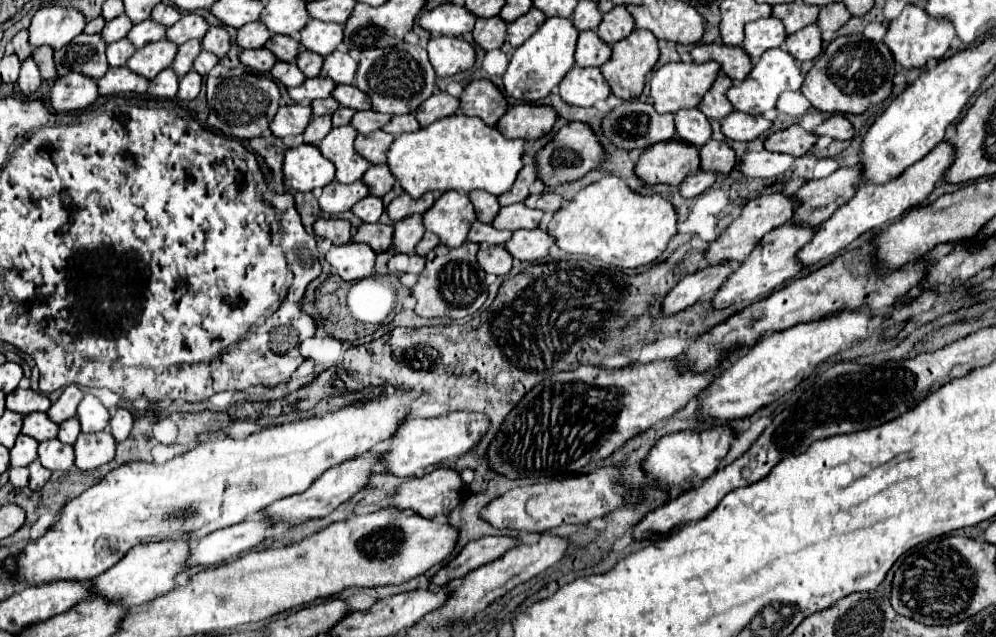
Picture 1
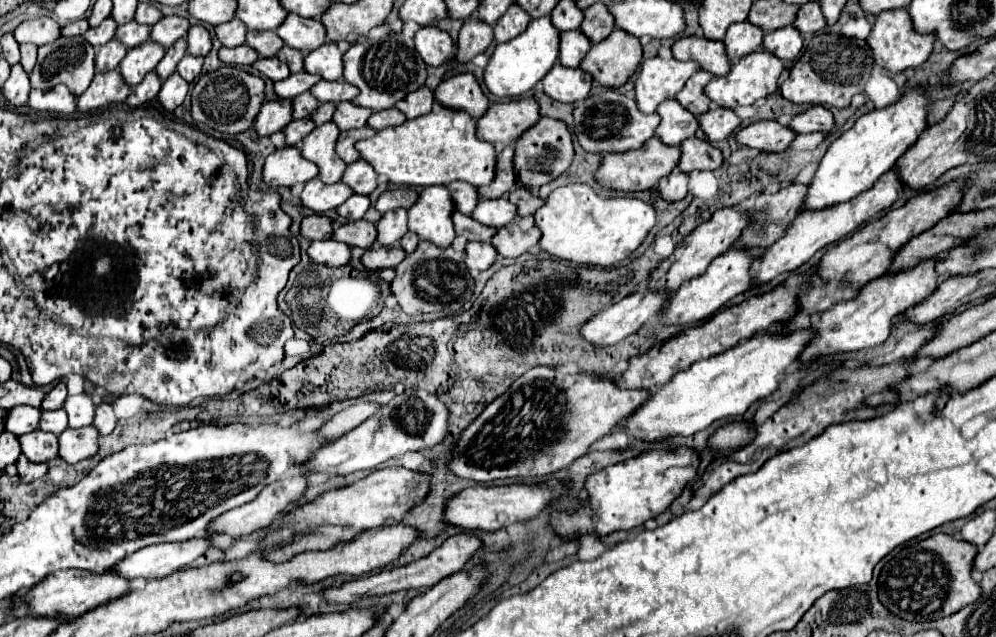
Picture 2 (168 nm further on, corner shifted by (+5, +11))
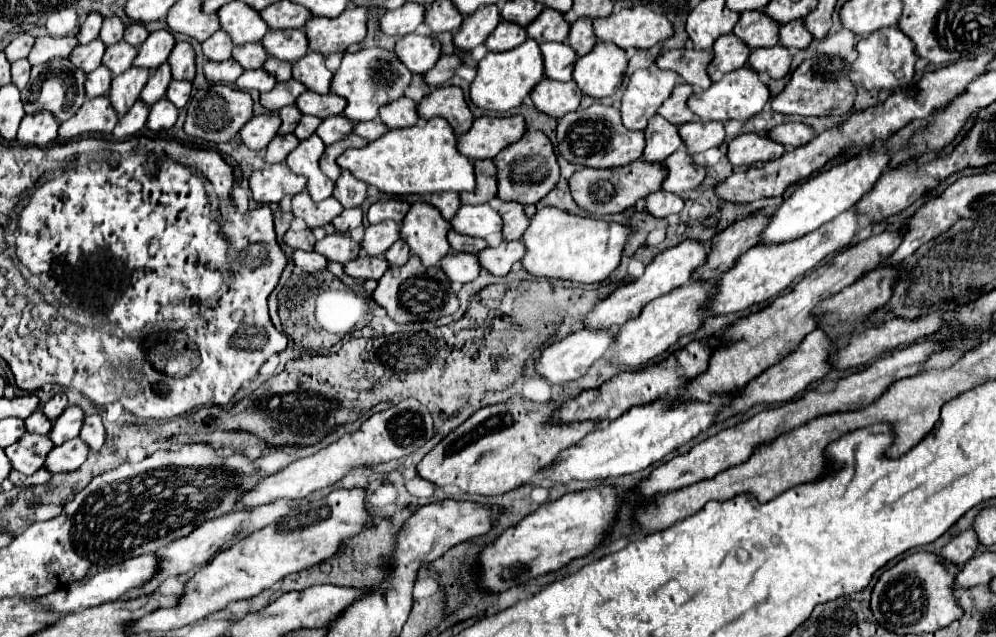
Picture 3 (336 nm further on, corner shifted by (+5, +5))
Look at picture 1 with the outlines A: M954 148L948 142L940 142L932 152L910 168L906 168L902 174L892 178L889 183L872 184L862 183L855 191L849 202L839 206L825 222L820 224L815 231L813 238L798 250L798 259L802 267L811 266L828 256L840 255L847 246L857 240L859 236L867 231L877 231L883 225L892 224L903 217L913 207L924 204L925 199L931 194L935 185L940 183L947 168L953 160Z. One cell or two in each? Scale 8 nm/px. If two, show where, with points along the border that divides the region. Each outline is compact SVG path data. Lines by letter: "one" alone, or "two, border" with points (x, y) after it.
A: one

